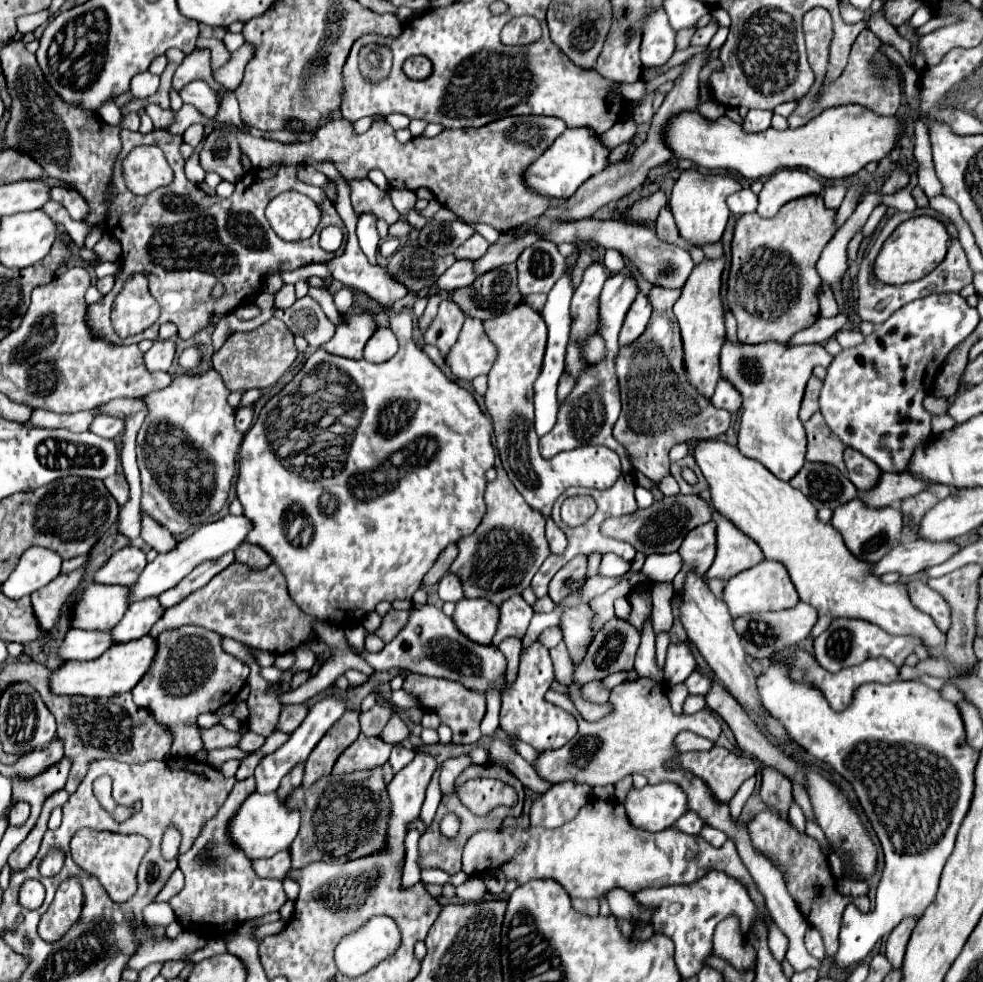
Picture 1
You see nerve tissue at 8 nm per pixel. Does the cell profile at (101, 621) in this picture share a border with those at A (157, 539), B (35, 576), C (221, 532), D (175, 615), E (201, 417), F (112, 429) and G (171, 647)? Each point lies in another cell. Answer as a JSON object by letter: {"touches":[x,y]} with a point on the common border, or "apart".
{"A":"apart","B":"apart","C":{"touches":[126,596]},"D":"apart","E":"apart","F":"apart","G":"apart"}

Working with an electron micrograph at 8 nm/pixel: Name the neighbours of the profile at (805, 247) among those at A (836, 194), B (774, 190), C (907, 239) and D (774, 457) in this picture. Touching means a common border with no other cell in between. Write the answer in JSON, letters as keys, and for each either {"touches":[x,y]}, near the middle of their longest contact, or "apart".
{"A":{"touches":[825,204]},"B":{"touches":[785,203]},"C":"apart","D":{"touches":[762,343]}}

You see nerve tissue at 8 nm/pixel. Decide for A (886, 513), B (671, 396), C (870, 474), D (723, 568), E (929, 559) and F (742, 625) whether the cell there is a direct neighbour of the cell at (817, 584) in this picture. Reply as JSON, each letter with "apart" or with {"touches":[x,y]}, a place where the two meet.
{"A":{"touches":[845,545]},"B":{"touches":[707,439]},"C":"apart","D":{"touches":[741,530]},"E":{"touches":[870,573]},"F":{"touches":[814,610]}}

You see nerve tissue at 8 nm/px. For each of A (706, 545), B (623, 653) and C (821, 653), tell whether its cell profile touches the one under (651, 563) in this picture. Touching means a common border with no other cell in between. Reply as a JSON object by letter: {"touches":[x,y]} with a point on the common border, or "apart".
{"A":{"touches":[681,564]},"B":"apart","C":"apart"}

